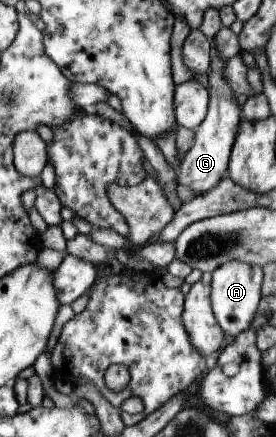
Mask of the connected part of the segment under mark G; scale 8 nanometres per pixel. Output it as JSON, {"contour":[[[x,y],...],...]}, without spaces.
{"contour":[[[212,45],[210,71],[207,71],[208,95],[207,112],[200,125],[193,131],[192,147],[186,152],[176,167],[175,182],[184,185],[195,195],[202,195],[212,189],[226,175],[229,153],[234,143],[235,133],[241,119],[241,99],[227,87],[221,76],[225,62],[218,59]]]}

